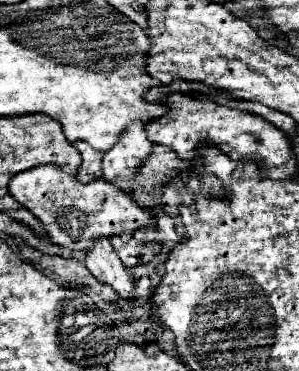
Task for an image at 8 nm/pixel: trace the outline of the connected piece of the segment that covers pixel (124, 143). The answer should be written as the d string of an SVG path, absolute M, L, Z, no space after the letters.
M131 125L113 149L103 153L103 179L117 185L119 191L129 191L135 171L147 153L151 153L151 141L147 139L143 125Z

